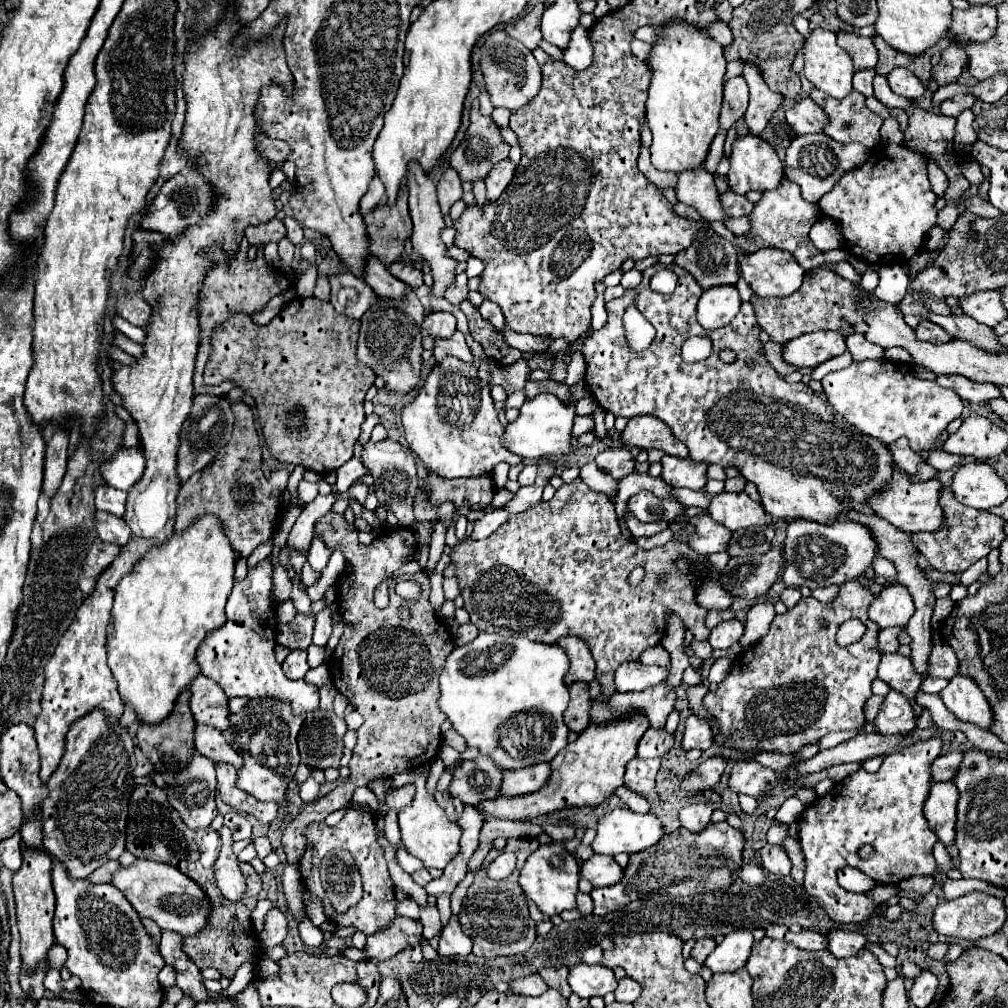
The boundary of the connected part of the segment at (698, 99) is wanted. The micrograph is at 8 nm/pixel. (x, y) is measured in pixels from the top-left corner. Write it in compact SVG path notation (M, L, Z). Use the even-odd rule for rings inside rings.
M671 20L657 30L657 42L645 60L651 70L651 82L645 104L645 118L651 130L651 162L659 170L683 172L687 168L697 168L703 164L711 140L719 130L719 110L723 98L723 74L725 74L725 58L723 48L711 38L709 32L695 28L683 20Z

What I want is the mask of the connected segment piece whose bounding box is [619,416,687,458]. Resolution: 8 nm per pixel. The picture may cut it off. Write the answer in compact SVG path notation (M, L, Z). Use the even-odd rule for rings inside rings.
M649 416L629 418L619 440L621 444L631 446L631 448L639 448L639 450L659 448L669 456L687 458L687 446L675 440L671 430L667 430L667 424L659 422L659 418L649 418Z

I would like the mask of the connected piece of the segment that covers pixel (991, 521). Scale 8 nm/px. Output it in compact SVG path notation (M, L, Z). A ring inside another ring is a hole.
M949 488L941 490L939 504L945 514L945 526L935 532L915 532L911 536L913 546L927 558L931 568L935 568L939 572L959 574L959 572L967 570L975 560L987 556L991 552L991 548L1001 546L1001 542L1005 538L1005 532L1003 532L1005 520L1003 518L997 518L985 510L975 510L975 508L967 508L967 506L959 504ZM945 528L947 528L947 534L945 534Z

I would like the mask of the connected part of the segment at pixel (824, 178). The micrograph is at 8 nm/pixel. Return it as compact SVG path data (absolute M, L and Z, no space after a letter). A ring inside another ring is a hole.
M805 134L805 136L795 136L787 148L787 158L785 158L785 176L799 184L801 194L807 202L817 202L823 194L827 194L835 182L853 168L859 168L869 156L869 150L863 144L851 142L851 144L839 144L833 138L825 134Z

